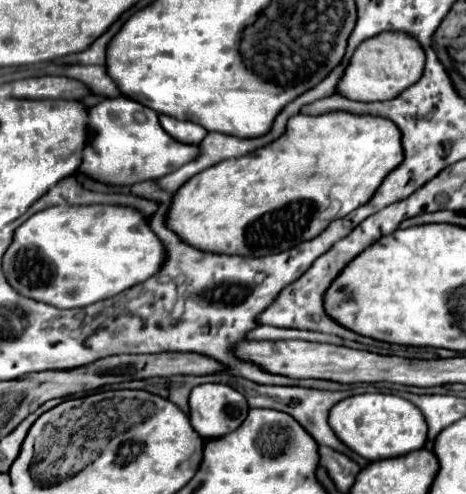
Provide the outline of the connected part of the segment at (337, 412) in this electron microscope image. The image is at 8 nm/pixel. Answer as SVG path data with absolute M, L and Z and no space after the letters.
M362 393L338 401L330 409L328 423L346 447L350 447L354 453L368 461L398 457L416 451L424 445L428 431L426 421L420 409L416 409L416 405L398 395L386 393Z

